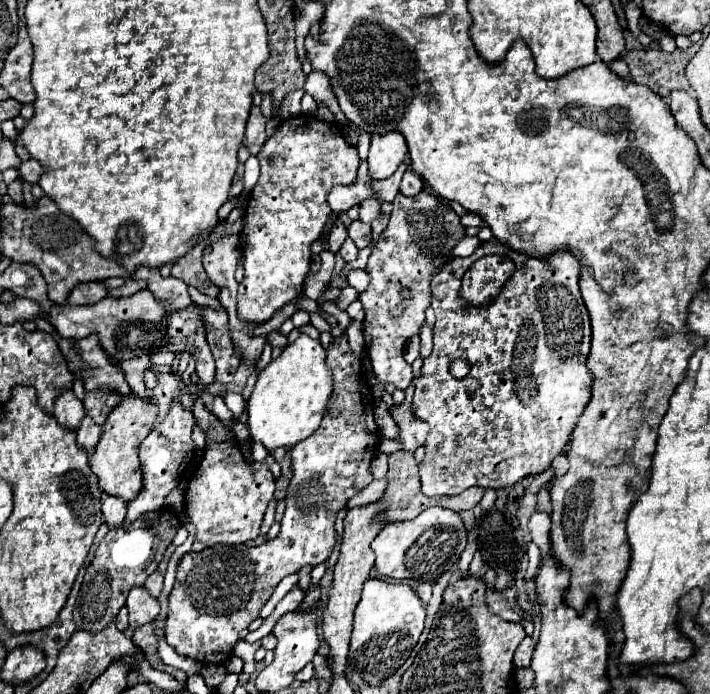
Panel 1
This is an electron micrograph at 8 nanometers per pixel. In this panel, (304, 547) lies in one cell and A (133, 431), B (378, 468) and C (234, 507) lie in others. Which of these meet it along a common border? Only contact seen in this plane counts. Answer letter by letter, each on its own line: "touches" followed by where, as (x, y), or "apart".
A: apart
B: touches (370, 464)
C: touches (218, 544)

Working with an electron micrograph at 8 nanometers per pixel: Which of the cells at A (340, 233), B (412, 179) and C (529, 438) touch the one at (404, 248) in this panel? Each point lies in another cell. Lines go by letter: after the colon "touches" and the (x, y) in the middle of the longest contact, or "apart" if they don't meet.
A: apart
B: touches (411, 195)
C: touches (432, 280)

